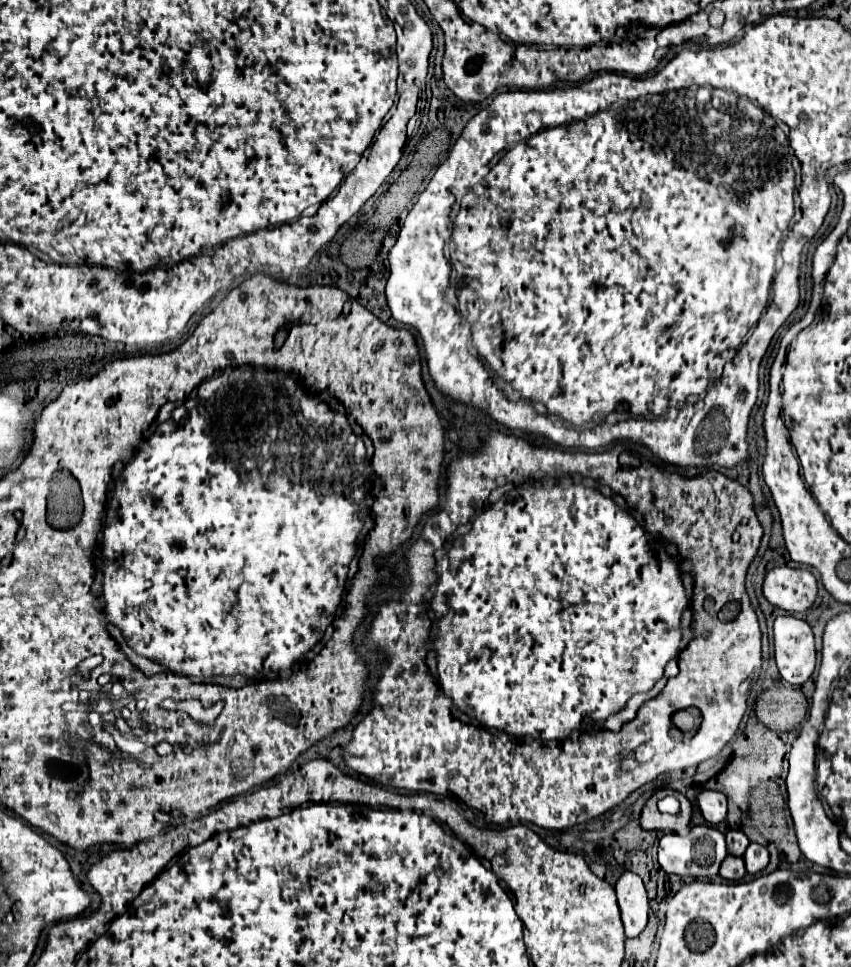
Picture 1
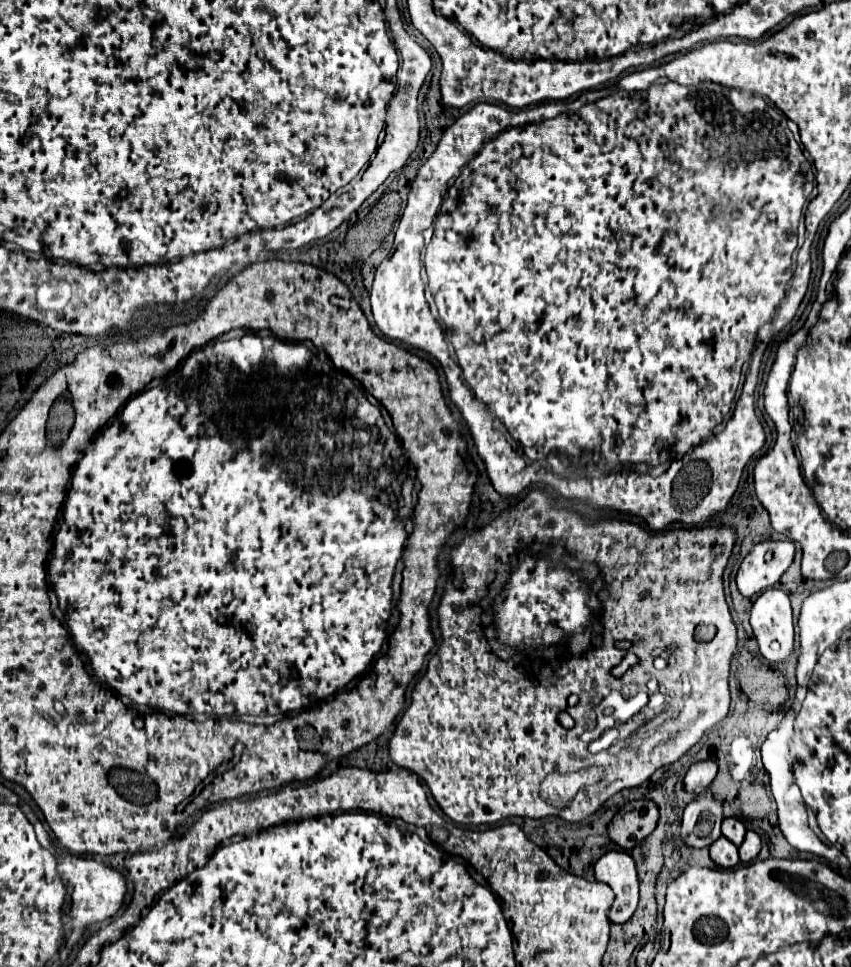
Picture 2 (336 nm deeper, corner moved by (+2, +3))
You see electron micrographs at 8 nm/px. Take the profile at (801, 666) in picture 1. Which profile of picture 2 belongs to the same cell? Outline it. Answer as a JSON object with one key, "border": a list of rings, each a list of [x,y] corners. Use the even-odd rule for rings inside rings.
{"border":[[[783,590],[763,592],[751,610],[751,628],[757,636],[763,658],[771,664],[785,662],[795,648],[793,608]]]}

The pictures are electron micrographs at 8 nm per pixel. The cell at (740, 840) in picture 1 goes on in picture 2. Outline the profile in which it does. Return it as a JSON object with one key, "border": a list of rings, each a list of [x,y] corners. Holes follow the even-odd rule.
{"border":[[[725,818],[723,820],[723,836],[729,838],[735,846],[741,846],[741,842],[745,838],[745,832],[747,832],[747,828],[743,826],[743,822],[739,822],[735,818]]]}

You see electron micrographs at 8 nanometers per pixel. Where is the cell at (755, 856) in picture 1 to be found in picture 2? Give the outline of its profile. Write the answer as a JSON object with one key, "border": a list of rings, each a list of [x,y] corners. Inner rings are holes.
{"border":[[[749,830],[743,844],[739,846],[739,856],[741,856],[741,862],[751,862],[759,856],[761,852],[761,838],[757,836],[757,832]]]}

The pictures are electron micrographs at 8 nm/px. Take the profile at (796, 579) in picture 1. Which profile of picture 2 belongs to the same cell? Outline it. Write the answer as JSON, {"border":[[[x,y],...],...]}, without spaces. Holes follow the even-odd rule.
{"border":[[[791,540],[783,542],[761,542],[743,560],[737,572],[737,588],[743,596],[751,598],[755,594],[773,588],[789,564],[793,562],[795,546]]]}

